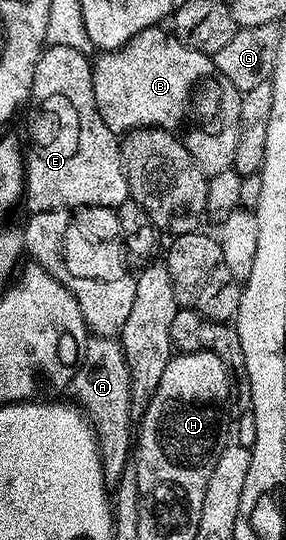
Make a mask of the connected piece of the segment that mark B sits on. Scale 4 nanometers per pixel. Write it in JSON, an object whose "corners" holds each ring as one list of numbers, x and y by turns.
{"corners":[[162,25,145,28,121,48,100,53,99,59,94,59,91,75,97,112,101,112,101,120,105,120,107,127,117,136,125,135,130,130,139,130,143,126,157,126,174,131,175,126,181,125,187,114,187,101,190,100,195,85,202,78,215,74,212,55,197,52,197,48,189,48,189,44,181,44,174,32,167,31,166,34,163,29]]}

